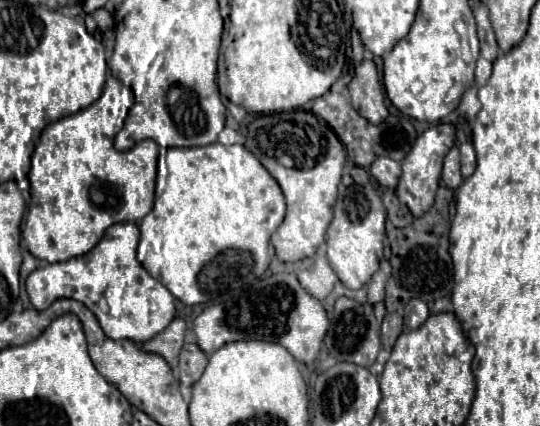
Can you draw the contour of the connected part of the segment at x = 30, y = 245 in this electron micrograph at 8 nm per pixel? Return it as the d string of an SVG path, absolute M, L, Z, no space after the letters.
M108 78L102 96L88 108L66 116L42 130L40 142L32 154L32 168L28 172L30 196L25 224L21 230L21 247L44 262L64 262L74 256L90 252L104 230L116 222L138 222L154 206L158 144L142 140L134 148L120 152L114 148L114 136L122 129L126 114L134 104L134 94L116 78Z

